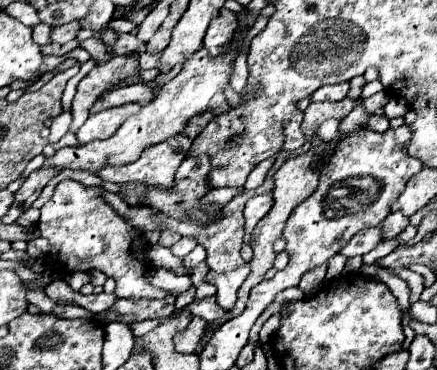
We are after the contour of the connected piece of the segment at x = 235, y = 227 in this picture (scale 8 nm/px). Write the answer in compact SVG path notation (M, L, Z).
M280 151L278 153L280 157L276 159L276 163L272 165L272 169L269 170L266 179L258 189L254 191L242 191L240 195L236 195L228 205L224 205L222 209L222 217L216 219L214 223L202 227L196 219L190 219L190 223L184 223L184 231L180 229L182 235L192 235L198 245L202 245L206 251L208 251L208 257L206 257L206 263L210 267L210 271L214 273L226 273L226 271L232 271L236 267L242 267L246 265L246 261L240 257L240 245L242 245L242 237L244 237L244 217L242 217L242 211L244 211L244 203L254 197L254 195L262 195L262 193L270 193L274 189L274 173L284 165L286 159L292 157L292 153L286 153L286 151Z

